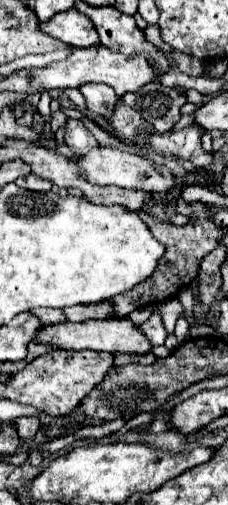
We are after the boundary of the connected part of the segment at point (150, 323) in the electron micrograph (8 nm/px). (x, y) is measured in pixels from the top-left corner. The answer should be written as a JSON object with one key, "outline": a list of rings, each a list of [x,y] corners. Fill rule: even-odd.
{"outline":[[[151,314],[151,318],[139,326],[139,330],[147,336],[147,340],[151,344],[163,344],[165,342],[165,336],[167,336],[167,330],[161,326],[161,316],[159,314]]]}

